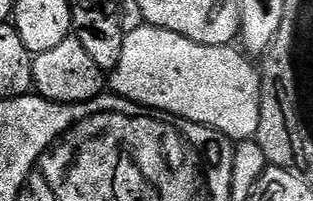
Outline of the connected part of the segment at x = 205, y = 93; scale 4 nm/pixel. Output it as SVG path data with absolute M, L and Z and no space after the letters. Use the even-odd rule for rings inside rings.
M143 26L125 33L120 62L108 84L123 101L203 124L231 141L241 142L256 136L260 122L262 77L249 62L237 47L204 46L163 28Z

